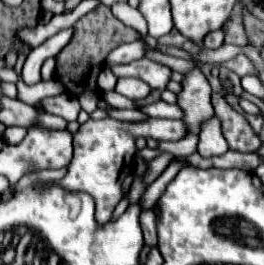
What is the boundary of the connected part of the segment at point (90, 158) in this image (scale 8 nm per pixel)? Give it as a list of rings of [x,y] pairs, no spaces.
[[[113,118],[105,120],[87,120],[75,134],[75,160],[69,164],[69,172],[63,180],[57,180],[63,188],[89,192],[95,198],[97,222],[109,222],[115,206],[123,198],[123,180],[135,166],[135,140],[137,138],[155,138],[157,142],[181,140],[187,134],[187,124],[183,120],[167,118],[147,118],[141,122],[119,122]]]

